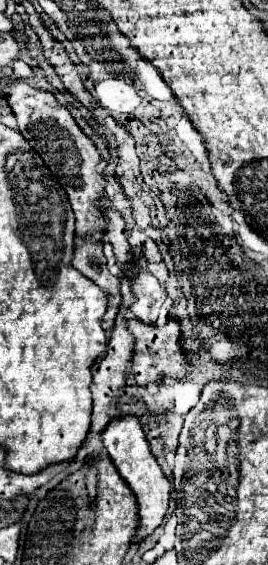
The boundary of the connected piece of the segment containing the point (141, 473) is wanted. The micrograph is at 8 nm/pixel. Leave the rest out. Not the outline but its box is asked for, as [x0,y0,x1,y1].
[101,416,169,544]

